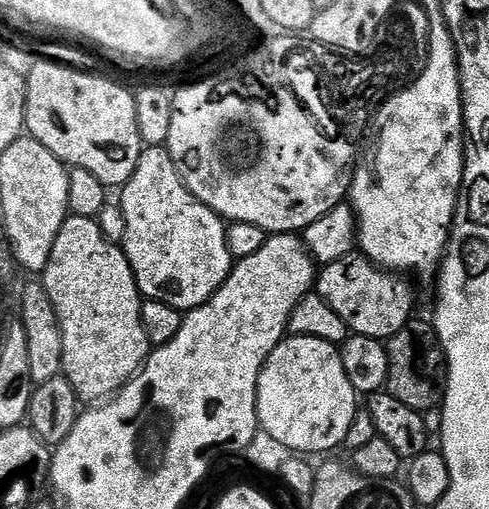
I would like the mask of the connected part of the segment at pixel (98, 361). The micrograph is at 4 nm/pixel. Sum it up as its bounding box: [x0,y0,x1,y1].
[43,216,151,399]

